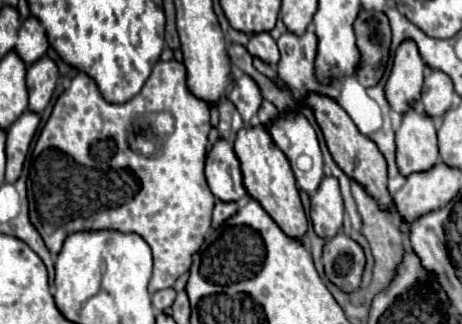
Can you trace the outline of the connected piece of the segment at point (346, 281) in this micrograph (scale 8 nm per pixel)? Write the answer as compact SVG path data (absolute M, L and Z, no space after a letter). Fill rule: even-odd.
M340 231L336 237L324 245L324 269L326 277L344 291L356 291L362 281L366 255L360 243L356 243L348 233Z

